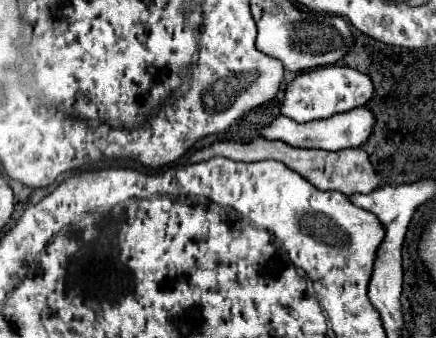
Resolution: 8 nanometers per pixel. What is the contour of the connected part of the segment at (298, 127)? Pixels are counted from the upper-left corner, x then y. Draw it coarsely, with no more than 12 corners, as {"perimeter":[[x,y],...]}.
{"perimeter":[[366,108],[314,122],[276,116],[266,140],[342,150],[362,146],[374,126]]}

